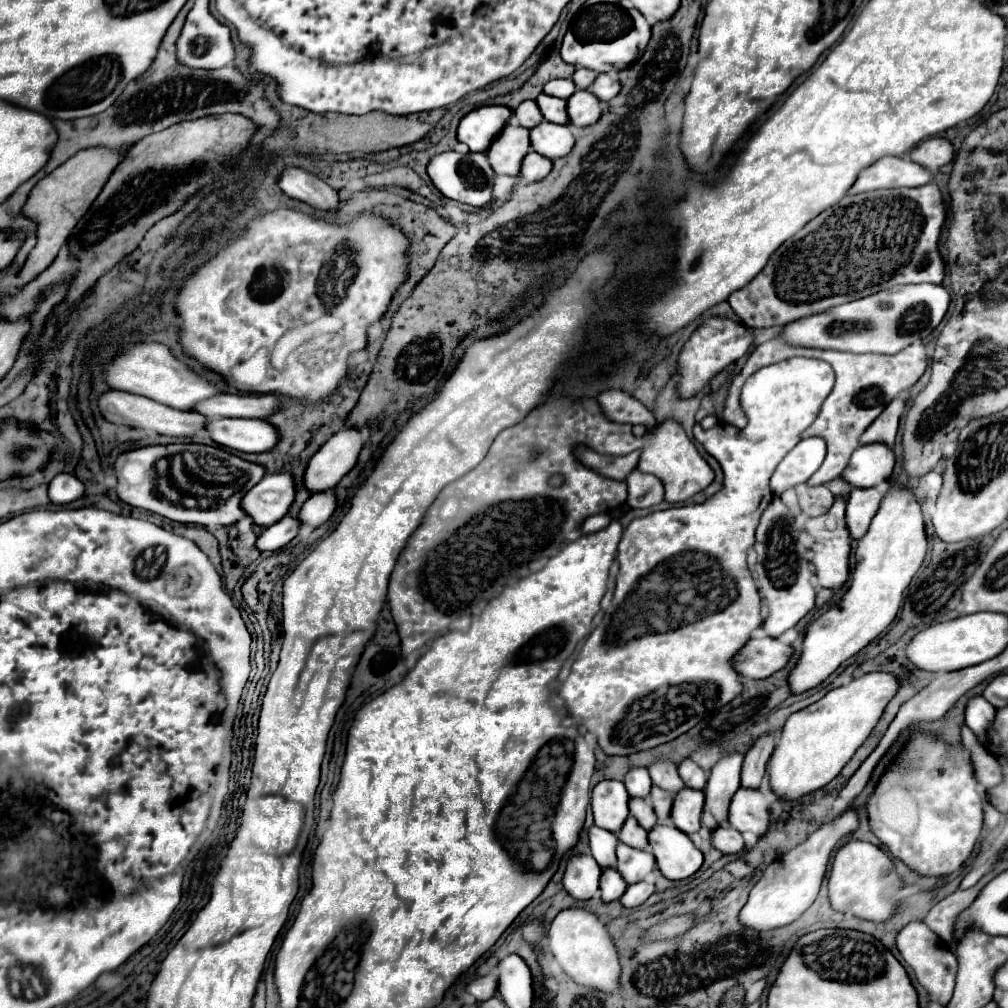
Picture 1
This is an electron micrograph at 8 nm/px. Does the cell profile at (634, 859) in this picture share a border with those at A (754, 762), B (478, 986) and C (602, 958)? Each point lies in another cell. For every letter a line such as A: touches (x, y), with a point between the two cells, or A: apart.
A: apart
B: apart
C: apart

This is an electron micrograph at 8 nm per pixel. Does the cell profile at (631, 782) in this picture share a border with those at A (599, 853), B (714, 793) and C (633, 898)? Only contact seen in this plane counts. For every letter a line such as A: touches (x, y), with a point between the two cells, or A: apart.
A: apart
B: apart
C: apart

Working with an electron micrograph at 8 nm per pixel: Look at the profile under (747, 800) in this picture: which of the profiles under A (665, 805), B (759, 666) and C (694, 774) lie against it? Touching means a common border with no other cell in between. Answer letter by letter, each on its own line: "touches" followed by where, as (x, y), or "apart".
A: apart
B: apart
C: apart

